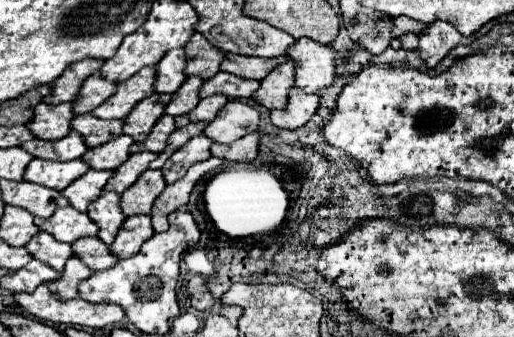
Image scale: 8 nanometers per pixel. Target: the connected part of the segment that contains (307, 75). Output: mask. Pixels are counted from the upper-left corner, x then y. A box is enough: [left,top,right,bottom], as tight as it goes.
[287,39,337,93]

